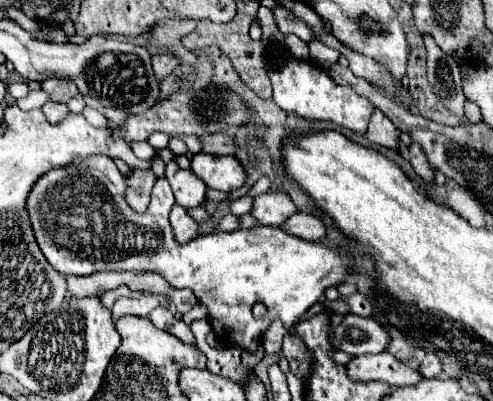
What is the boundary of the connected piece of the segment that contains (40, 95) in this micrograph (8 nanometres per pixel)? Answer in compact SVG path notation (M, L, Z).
M37 89L37 91L31 91L25 99L19 99L19 101L17 101L17 105L19 105L19 107L23 107L23 111L29 111L29 109L41 107L47 99L49 99L49 95L47 95L43 89Z

